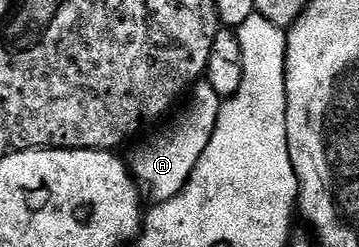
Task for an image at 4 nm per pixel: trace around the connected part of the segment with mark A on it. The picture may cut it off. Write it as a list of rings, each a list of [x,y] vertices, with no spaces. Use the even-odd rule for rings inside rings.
[[[200,80],[190,90],[186,101],[179,122],[171,129],[171,137],[151,137],[144,145],[137,146],[135,154],[129,157],[129,168],[136,182],[155,203],[173,199],[182,191],[193,175],[193,167],[197,167],[197,159],[201,159],[205,147],[209,147],[209,139],[213,139],[213,131],[217,127],[221,99],[209,82]]]

